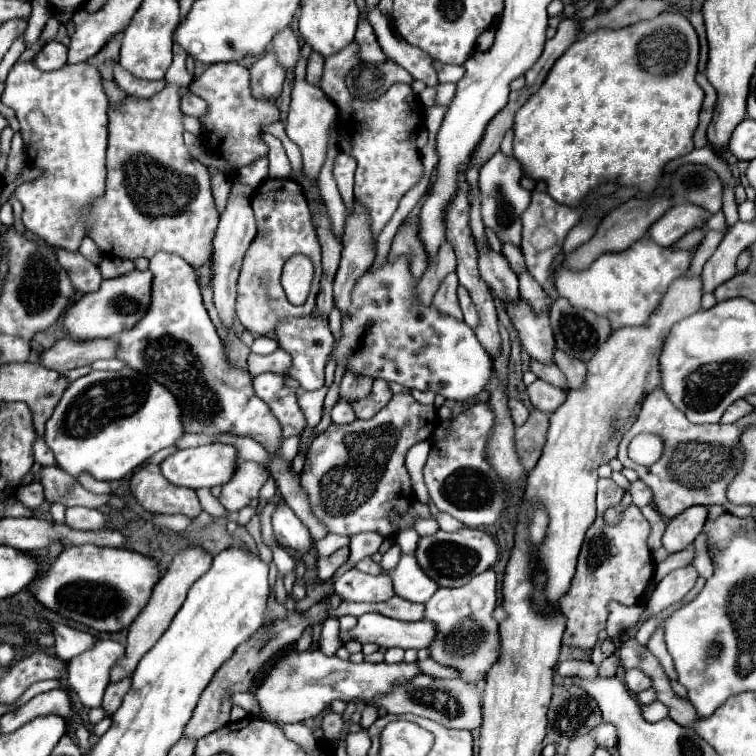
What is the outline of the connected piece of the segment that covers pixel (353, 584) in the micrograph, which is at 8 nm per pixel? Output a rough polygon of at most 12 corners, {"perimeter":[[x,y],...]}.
{"perimeter":[[355,568],[335,580],[351,602],[383,602],[395,596],[389,576]]}

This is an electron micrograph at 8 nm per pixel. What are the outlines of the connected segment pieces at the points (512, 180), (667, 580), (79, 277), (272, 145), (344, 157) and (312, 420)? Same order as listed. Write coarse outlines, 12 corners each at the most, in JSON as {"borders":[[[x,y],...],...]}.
{"borders":[[[497,152],[479,176],[483,224],[521,242],[531,192],[513,156]],[[697,570],[669,572],[651,594],[647,614],[679,602],[697,582]],[[57,246],[51,252],[77,292],[97,291],[103,282],[99,266],[81,252]],[[270,133],[268,178],[287,178],[291,165],[281,141]],[[341,152],[335,160],[335,180],[343,202],[353,202],[353,174],[357,162]],[[287,380],[297,390],[307,426],[321,422],[327,388],[307,392],[295,380]]]}

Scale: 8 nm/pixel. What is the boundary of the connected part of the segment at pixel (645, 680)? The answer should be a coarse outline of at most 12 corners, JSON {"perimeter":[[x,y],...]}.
{"perimeter":[[627,670],[625,684],[635,694],[651,688],[649,676]]}

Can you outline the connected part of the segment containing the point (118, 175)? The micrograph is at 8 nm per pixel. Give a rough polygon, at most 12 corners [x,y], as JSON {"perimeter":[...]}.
{"perimeter":[[167,86],[109,108],[105,256],[211,264],[219,214]]}

